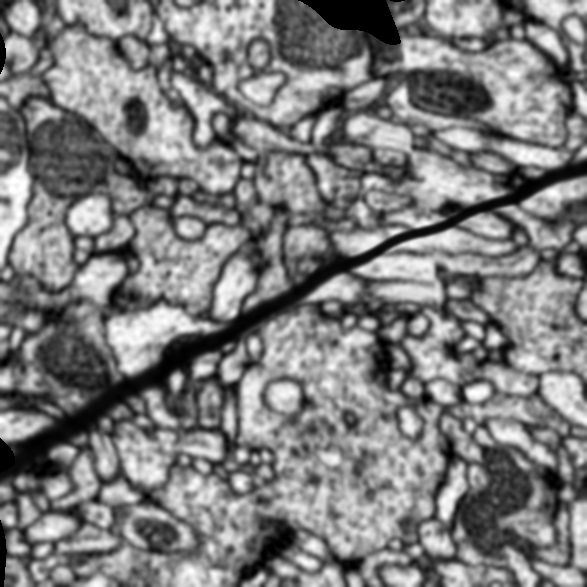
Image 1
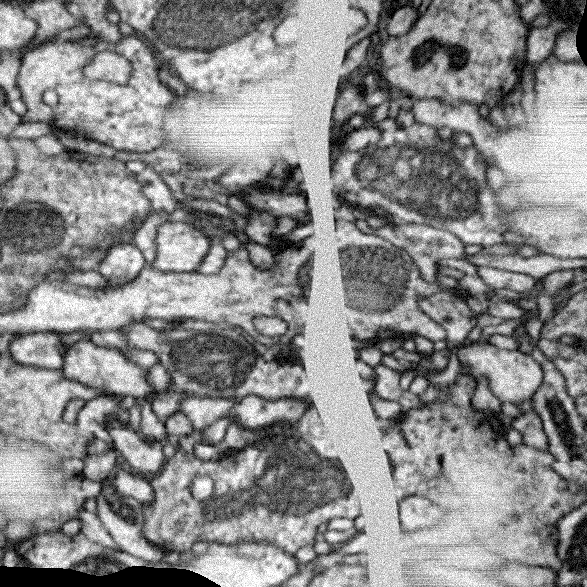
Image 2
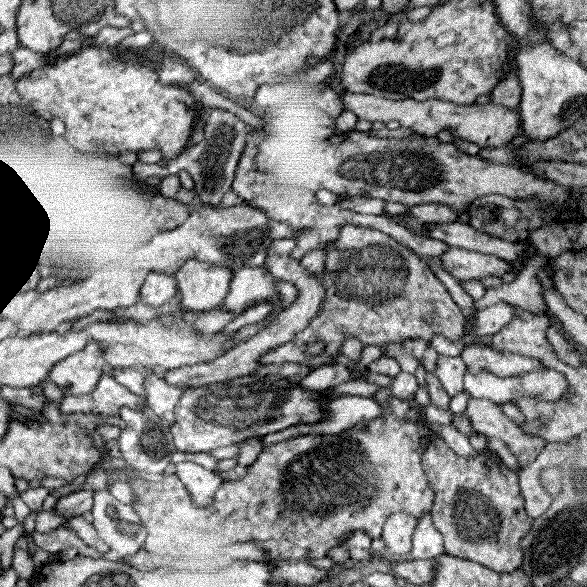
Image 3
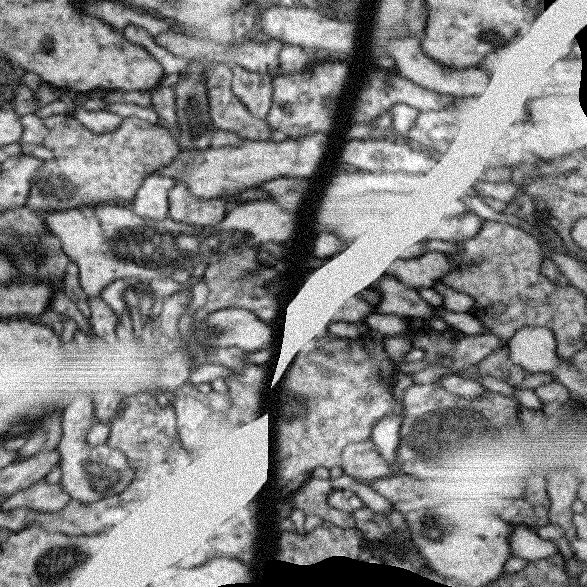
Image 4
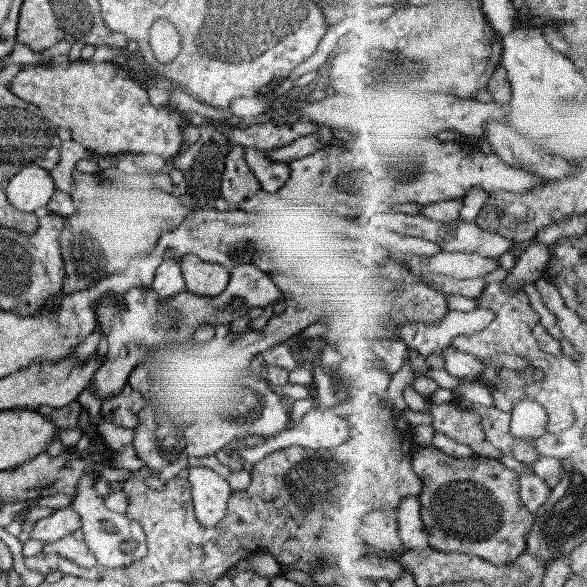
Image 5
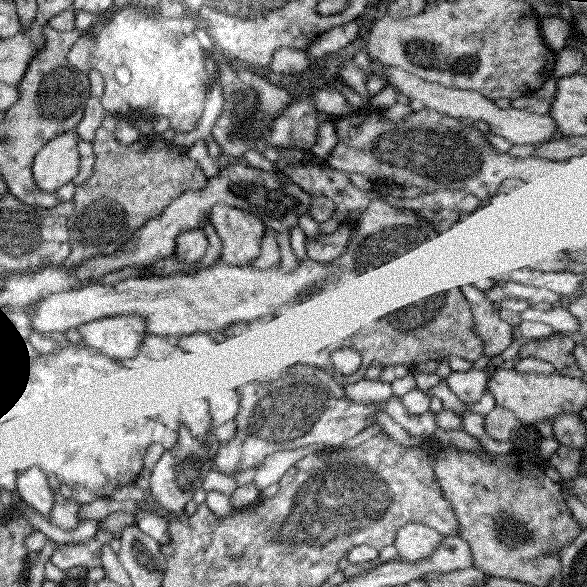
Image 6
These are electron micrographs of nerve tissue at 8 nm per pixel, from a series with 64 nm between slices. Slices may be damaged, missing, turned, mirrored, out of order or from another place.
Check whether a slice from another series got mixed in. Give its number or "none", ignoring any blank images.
none

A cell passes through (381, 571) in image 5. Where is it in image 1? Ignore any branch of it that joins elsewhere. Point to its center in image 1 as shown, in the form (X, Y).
(411, 578)

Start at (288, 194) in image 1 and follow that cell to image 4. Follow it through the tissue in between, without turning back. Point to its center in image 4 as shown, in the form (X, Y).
(228, 114)

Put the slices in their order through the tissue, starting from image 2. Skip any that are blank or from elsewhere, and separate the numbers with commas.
2, 6, 3, 5, 4, 1

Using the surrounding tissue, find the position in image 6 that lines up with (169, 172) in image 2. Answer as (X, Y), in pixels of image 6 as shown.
(216, 148)

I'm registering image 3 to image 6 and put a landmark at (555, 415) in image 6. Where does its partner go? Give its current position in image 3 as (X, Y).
(528, 409)

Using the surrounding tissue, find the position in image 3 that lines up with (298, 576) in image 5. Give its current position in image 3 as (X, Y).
(302, 558)

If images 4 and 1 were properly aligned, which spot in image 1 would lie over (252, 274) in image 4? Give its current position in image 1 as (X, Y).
(293, 334)

